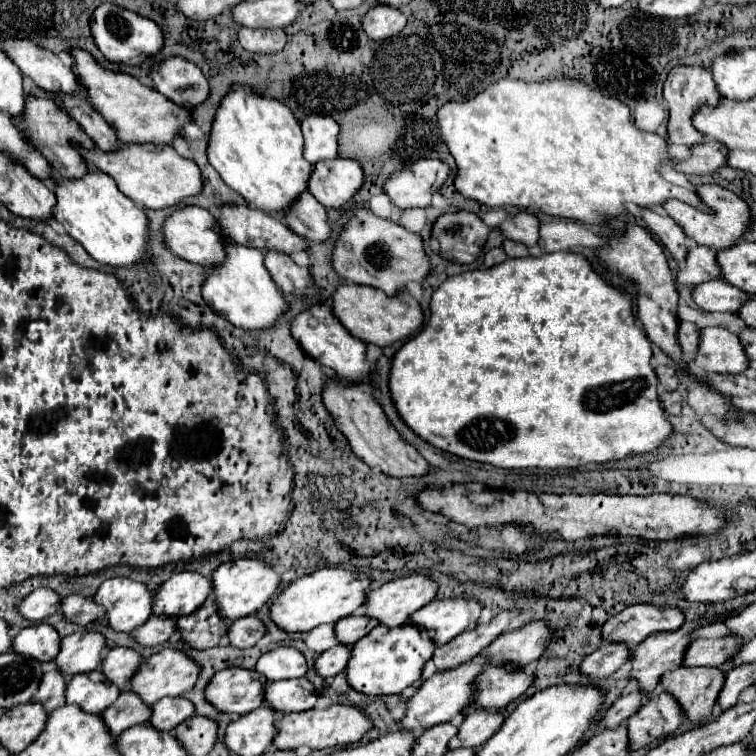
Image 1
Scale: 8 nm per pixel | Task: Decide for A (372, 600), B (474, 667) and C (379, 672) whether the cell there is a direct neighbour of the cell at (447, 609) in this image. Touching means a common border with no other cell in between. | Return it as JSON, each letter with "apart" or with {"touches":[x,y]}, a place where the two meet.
{"A":{"touches":[419,608]},"B":"apart","C":{"touches":[425,630]}}

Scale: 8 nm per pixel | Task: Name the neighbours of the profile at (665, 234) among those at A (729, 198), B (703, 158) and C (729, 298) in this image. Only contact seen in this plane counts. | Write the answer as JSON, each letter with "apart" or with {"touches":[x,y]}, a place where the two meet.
{"A":{"touches":[678,224]},"B":"apart","C":"apart"}

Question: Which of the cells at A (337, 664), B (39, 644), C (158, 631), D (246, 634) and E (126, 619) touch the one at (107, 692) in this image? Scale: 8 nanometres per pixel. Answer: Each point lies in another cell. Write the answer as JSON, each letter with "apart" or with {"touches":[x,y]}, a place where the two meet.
{"A":"apart","B":"apart","C":"apart","D":"apart","E":"apart"}

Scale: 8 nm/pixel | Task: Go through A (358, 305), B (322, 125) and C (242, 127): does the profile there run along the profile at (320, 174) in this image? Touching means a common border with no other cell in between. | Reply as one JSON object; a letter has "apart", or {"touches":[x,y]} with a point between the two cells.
{"A":"apart","B":{"touches":[327,160]},"C":{"touches":[310,178]}}

